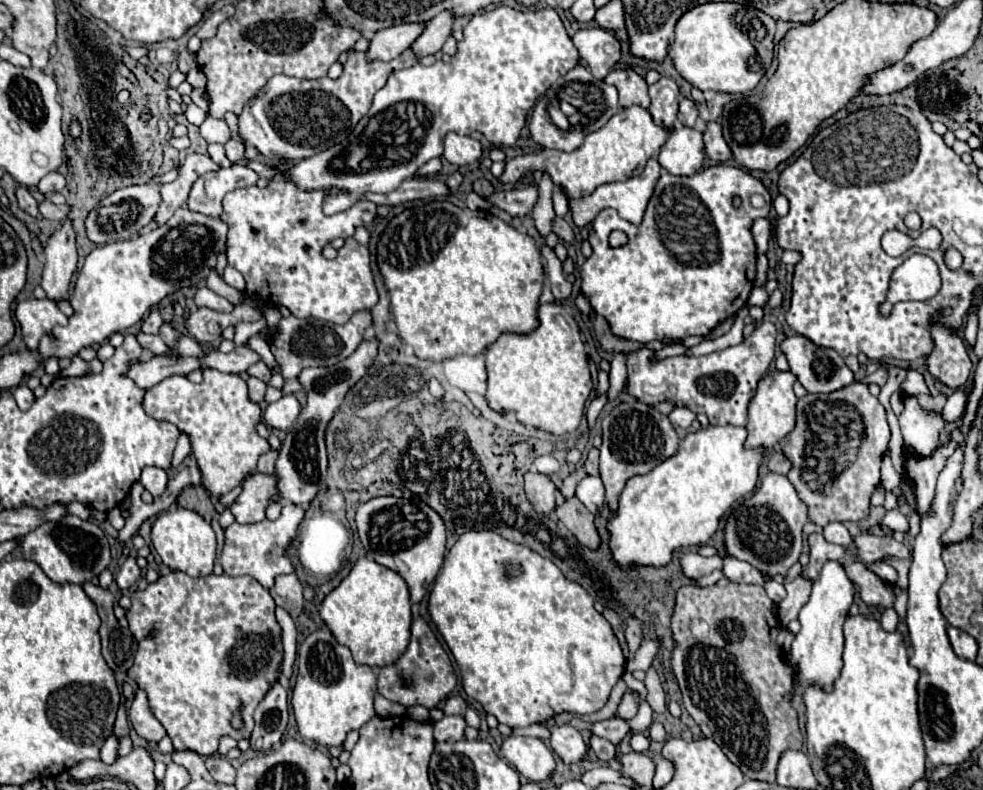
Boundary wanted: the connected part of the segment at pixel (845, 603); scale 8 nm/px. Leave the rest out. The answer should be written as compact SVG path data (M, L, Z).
M826 562L820 578L812 586L812 596L808 604L800 610L800 632L796 634L792 648L788 652L788 664L794 668L794 682L798 688L818 686L820 690L830 692L842 670L842 648L844 636L842 626L848 616L848 610L854 602L854 584L848 580L844 568L838 562Z

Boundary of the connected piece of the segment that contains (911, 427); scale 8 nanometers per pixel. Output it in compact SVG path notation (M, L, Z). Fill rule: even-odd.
M904 396L904 412L898 416L898 424L904 442L922 456L930 456L956 428L956 424L948 424L942 414L926 412L916 396Z

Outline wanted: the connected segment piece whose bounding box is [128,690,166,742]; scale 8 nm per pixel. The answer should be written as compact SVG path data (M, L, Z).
M138 690L134 696L134 702L128 710L128 718L132 722L132 728L148 742L160 742L166 736L164 726L156 720L148 706L148 698L144 690Z

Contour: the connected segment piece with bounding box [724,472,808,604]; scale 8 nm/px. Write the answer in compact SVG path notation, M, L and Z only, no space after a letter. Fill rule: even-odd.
M772 472L766 474L754 496L748 498L742 506L738 506L738 510L734 508L726 520L724 526L726 554L752 564L756 570L762 570L762 574L766 574L764 590L776 604L786 596L786 590L774 578L786 574L788 568L798 562L798 556L802 552L802 528L806 522L808 522L806 504L798 498L790 480L782 474Z

